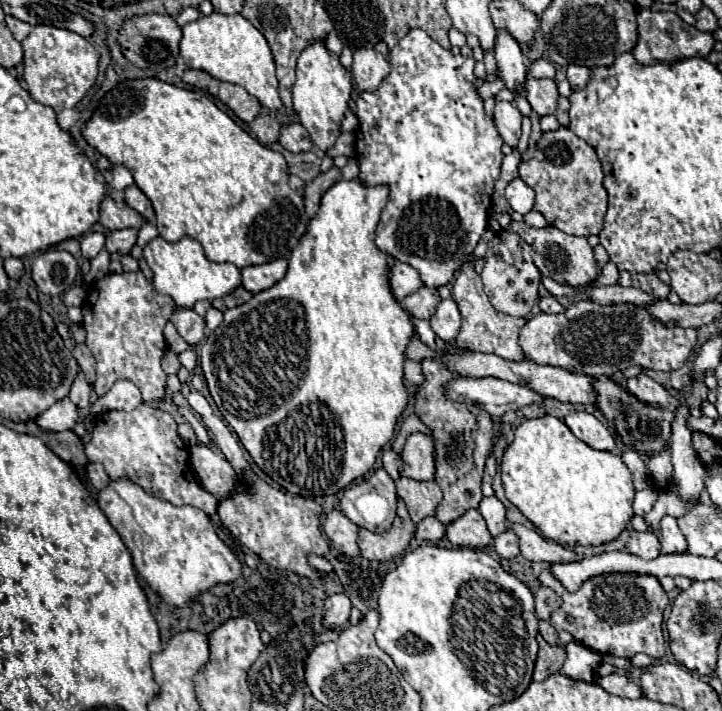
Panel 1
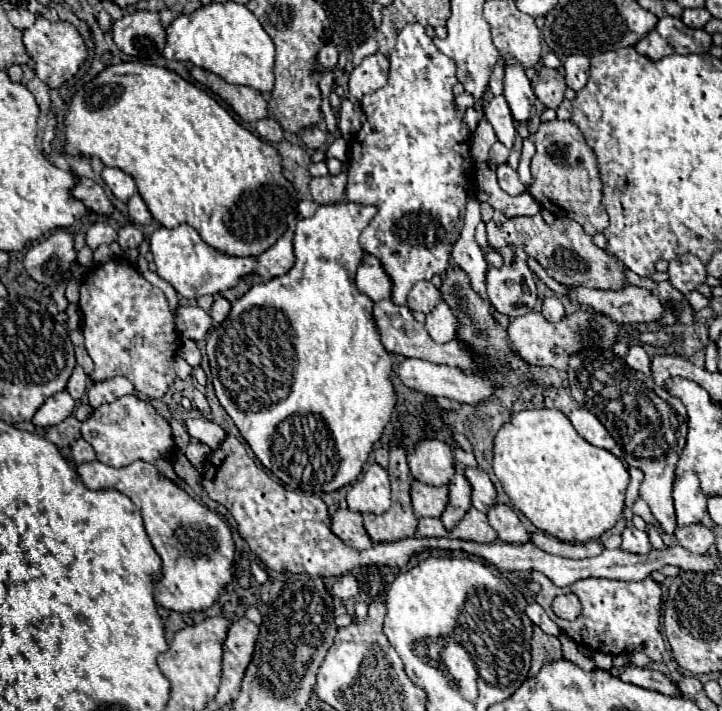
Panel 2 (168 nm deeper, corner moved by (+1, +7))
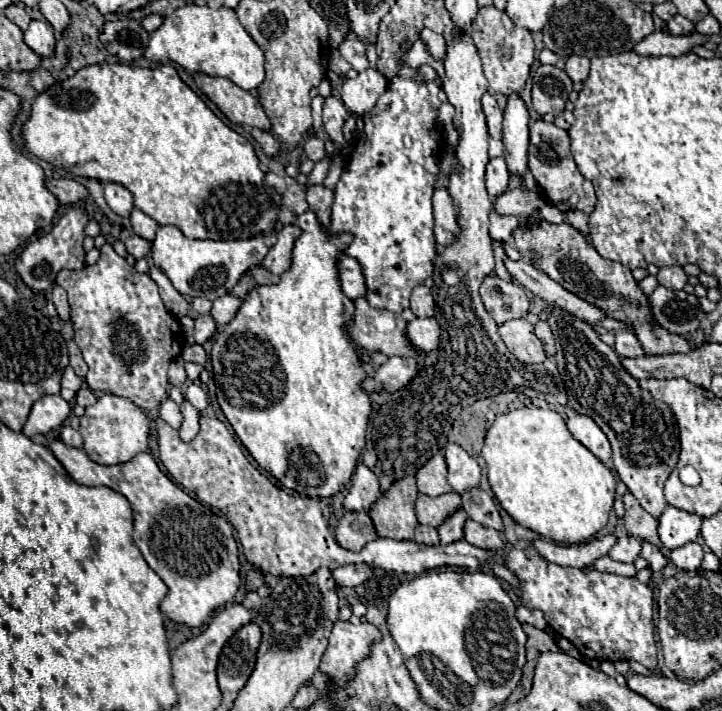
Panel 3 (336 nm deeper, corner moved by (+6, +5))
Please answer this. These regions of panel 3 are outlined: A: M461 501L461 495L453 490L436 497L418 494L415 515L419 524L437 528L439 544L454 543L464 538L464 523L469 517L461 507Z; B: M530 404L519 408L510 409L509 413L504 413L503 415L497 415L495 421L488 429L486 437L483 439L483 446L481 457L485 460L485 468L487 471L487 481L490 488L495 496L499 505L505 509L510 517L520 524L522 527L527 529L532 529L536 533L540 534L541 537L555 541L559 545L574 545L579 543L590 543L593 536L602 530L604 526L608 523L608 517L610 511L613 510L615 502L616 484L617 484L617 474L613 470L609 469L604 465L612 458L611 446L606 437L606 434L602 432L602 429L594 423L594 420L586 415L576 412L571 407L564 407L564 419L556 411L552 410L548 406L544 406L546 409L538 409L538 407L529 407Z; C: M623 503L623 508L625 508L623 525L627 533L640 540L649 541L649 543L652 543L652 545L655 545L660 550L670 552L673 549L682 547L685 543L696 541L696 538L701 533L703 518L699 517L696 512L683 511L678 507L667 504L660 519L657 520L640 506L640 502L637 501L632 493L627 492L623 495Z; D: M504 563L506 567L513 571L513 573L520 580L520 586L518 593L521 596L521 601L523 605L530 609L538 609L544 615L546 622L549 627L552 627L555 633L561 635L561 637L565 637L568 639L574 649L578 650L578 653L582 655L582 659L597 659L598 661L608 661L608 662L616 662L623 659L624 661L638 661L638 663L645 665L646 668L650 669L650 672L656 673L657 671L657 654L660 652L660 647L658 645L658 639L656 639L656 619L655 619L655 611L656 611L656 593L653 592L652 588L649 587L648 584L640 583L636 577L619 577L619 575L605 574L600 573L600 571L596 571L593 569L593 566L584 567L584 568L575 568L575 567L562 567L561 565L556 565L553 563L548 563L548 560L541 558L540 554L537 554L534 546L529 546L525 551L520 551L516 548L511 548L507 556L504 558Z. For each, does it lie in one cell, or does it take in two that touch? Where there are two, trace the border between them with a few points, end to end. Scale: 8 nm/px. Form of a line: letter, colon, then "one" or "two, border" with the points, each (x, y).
A: two, border (460, 507), (456, 508), (437, 528)
B: two, border (564, 419), (563, 421), (567, 429), (604, 463)
C: two, border (658, 520), (657, 535), (664, 549)
D: one

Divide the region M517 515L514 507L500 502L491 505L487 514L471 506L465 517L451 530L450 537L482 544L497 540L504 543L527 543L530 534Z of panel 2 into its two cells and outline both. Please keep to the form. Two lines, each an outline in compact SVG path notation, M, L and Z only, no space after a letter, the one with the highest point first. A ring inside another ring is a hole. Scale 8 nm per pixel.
M495 502L487 510L489 525L497 531L498 540L504 543L523 544L530 541L530 534L524 529L514 507Z
M473 506L465 517L451 530L450 537L475 541L475 543L493 543L498 540L497 531L489 525L487 514L481 513Z

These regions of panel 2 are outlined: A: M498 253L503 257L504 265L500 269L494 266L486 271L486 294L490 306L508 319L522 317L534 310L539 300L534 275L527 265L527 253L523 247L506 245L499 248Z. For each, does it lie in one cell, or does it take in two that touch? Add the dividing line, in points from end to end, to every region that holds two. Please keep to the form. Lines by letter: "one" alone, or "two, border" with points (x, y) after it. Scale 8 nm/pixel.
A: one

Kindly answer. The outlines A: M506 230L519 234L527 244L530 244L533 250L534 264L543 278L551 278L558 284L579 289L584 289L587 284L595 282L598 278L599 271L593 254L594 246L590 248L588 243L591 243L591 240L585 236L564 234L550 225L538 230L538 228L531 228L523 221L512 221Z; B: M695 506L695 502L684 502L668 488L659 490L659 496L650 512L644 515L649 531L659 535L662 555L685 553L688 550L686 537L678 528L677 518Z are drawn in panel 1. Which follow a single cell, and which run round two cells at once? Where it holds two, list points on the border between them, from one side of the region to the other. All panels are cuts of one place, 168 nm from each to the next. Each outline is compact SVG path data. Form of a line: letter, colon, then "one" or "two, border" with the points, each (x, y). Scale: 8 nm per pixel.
A: one
B: two, border (676, 518), (666, 515), (659, 522), (659, 534)

